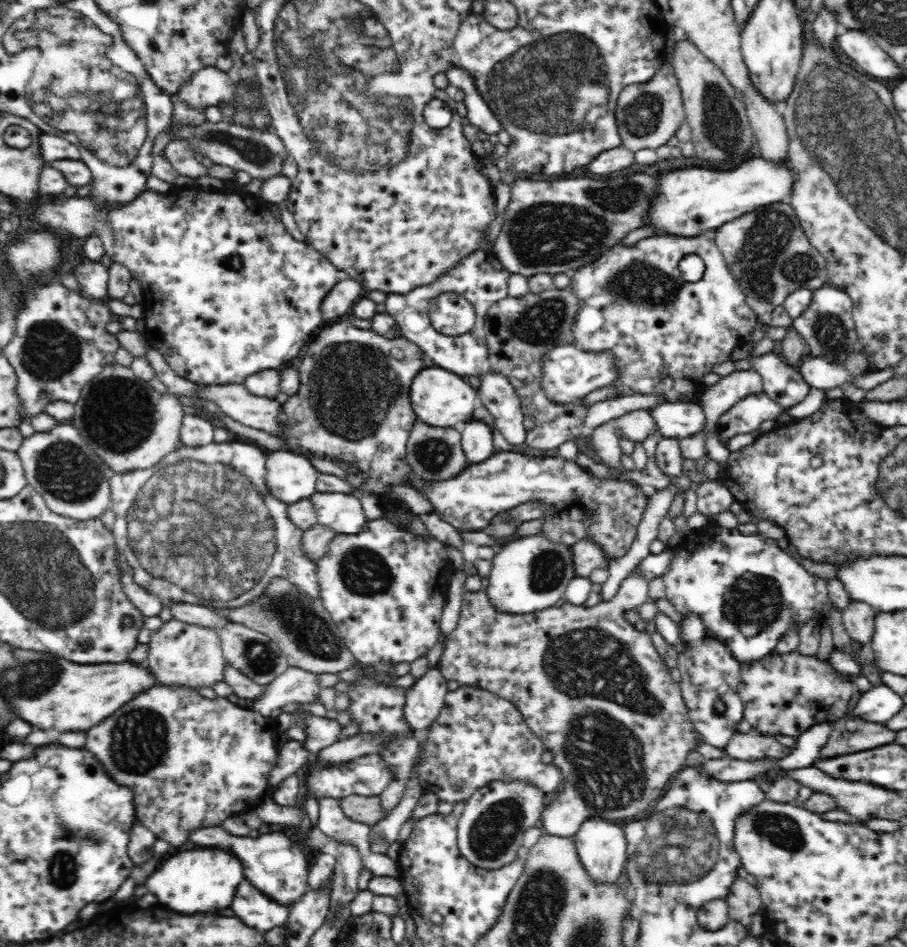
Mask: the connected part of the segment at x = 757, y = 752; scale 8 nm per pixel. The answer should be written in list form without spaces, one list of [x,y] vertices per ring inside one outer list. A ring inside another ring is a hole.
[[[737,730],[724,750],[734,759],[751,761],[764,757],[779,760],[788,756],[792,748],[778,742],[774,733],[760,733],[758,730],[742,733]]]

